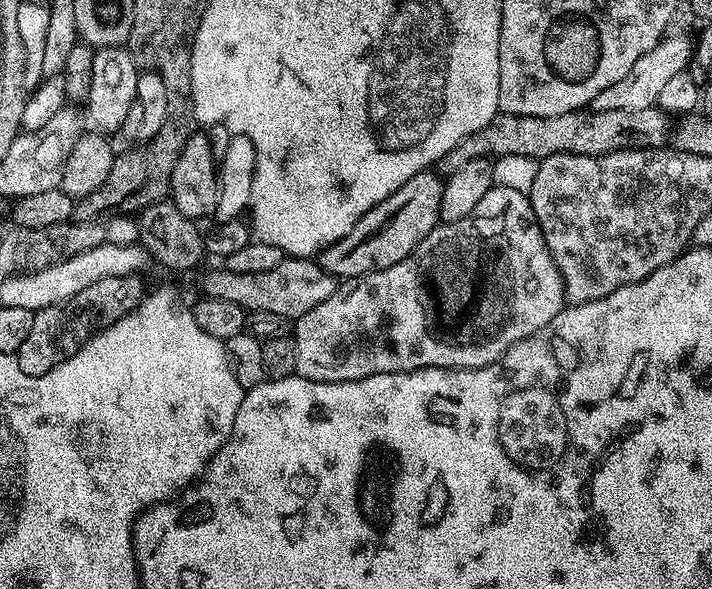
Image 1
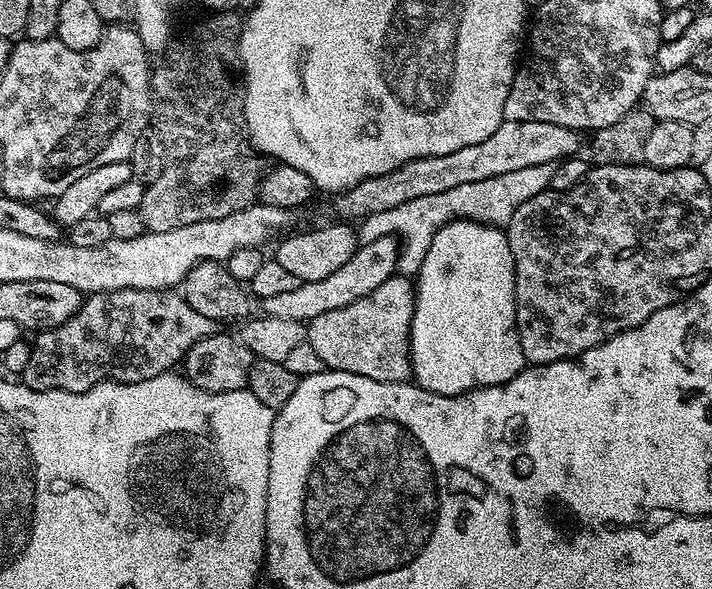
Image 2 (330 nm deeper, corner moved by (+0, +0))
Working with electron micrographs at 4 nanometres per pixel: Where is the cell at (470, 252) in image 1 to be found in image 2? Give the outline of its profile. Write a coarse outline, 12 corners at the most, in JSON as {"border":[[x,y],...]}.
{"border":[[413,281],[318,314],[325,369],[405,383]]}

